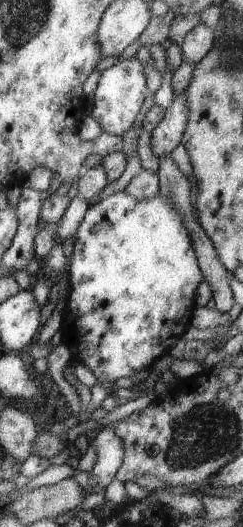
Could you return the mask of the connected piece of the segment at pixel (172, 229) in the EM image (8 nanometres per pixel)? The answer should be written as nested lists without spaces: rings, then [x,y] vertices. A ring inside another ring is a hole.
[[[117,191],[89,205],[74,240],[67,275],[68,293],[60,331],[71,351],[70,364],[87,365],[98,383],[113,383],[150,370],[159,357],[170,352],[191,326],[197,289],[204,281],[181,213],[160,192],[151,199],[139,200],[127,191]]]

